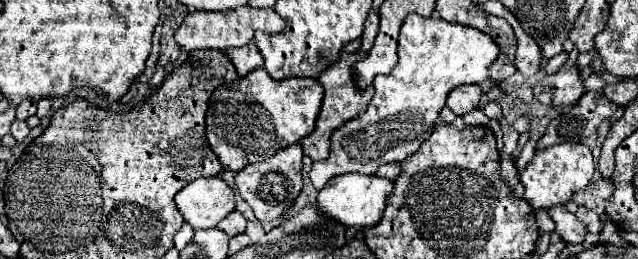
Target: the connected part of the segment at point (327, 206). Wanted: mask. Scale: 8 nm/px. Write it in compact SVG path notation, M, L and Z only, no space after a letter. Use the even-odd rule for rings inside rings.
M361 173L337 175L327 183L325 191L319 191L317 207L325 215L341 221L345 227L373 227L381 221L387 199L393 195L393 187L395 181L389 181L379 175L361 175Z

